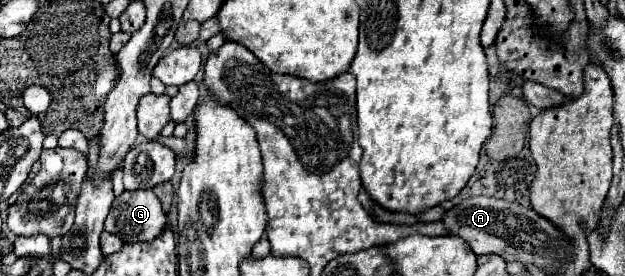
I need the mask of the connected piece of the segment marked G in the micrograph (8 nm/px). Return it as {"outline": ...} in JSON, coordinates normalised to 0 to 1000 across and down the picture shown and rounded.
{"outline":[[[245,688],[197,696],[181,725],[168,833],[190,855],[200,884],[242,877],[264,826],[267,783]]]}

